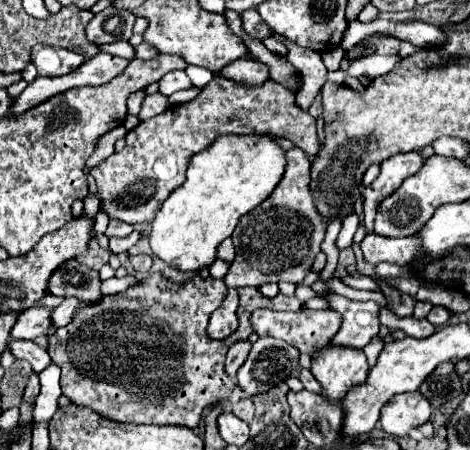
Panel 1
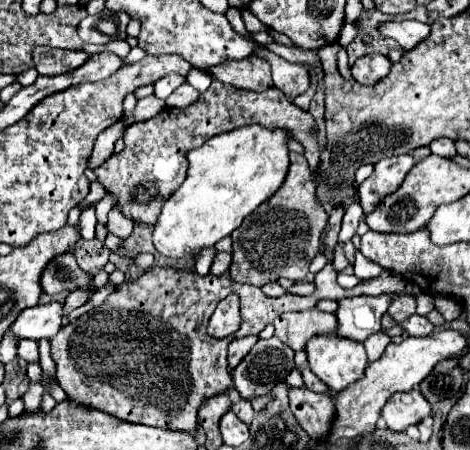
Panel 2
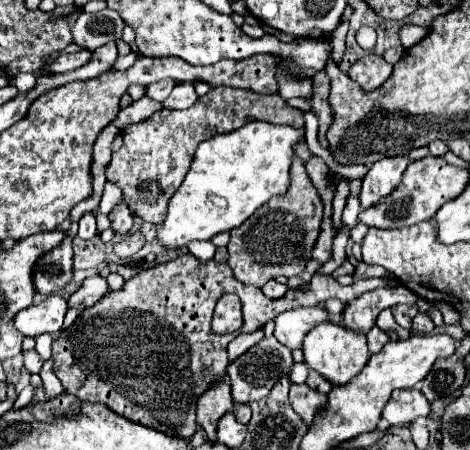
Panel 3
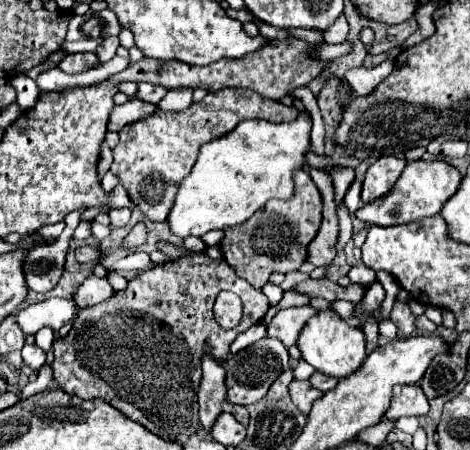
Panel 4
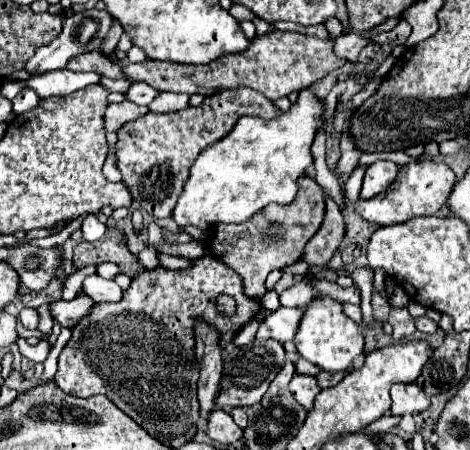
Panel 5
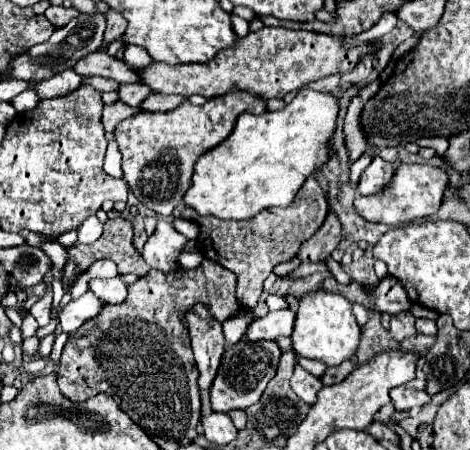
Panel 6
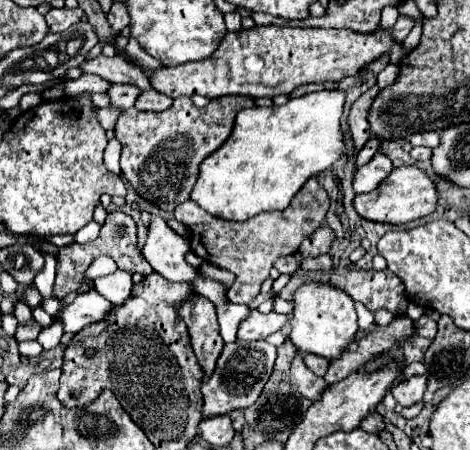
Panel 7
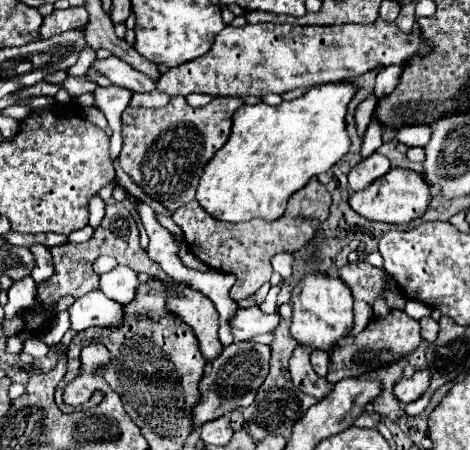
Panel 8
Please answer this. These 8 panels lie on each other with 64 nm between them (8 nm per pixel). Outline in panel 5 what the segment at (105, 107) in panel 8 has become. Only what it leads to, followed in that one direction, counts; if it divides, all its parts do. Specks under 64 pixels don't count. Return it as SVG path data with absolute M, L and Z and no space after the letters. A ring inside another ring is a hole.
M132 82L130 90L126 92L126 98L128 98L130 102L134 102L134 104L146 104L146 106L148 106L158 94L160 94L160 92L158 92L156 88L152 88L152 86L144 84L144 82ZM110 152L108 158L106 158L106 162L104 162L104 176L106 176L108 182L120 182L120 180L122 180L122 176L120 176L120 172L118 172L118 168L116 168L114 152Z

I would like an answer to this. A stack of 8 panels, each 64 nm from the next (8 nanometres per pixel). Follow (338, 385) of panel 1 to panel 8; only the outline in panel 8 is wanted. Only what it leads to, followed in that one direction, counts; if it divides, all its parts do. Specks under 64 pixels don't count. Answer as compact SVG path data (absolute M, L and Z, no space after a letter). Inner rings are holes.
M308 274L302 278L292 292L292 324L290 334L300 346L310 346L316 350L332 352L332 348L352 332L354 312L352 312L352 294L340 278L330 278L322 274Z

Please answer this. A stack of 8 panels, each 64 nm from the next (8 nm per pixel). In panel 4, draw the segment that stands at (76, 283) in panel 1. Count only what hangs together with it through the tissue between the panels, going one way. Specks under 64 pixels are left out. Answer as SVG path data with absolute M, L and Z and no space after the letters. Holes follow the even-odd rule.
M86 208L74 210L70 212L64 222L66 228L64 232L48 246L44 248L34 248L28 256L28 264L26 268L26 280L28 280L28 288L34 292L50 292L52 288L58 286L62 274L64 274L64 264L66 264L66 254L70 248L70 238L74 236L74 230L80 222L82 212L86 212Z

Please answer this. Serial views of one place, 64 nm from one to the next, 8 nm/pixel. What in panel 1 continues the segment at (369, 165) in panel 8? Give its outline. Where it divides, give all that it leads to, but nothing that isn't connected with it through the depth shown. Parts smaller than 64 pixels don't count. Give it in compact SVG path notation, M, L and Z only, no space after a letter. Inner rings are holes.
M408 152L408 154L396 154L380 164L380 176L372 186L364 188L364 226L370 234L374 232L374 220L378 204L388 198L400 184L416 174L424 164L424 158L420 152Z

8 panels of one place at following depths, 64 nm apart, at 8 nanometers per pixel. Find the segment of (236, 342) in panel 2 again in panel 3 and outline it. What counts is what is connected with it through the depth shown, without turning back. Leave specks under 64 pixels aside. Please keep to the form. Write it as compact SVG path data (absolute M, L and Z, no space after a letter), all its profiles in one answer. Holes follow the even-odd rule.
M250 332L250 334L238 334L230 344L228 344L228 360L234 362L236 358L240 358L248 348L252 348L256 342L260 342L264 338L264 332Z

